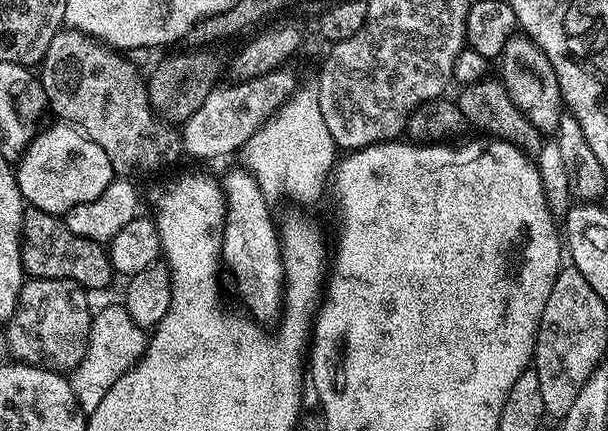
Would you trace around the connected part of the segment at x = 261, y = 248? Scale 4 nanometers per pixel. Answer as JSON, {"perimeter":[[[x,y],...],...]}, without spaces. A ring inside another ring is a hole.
{"perimeter":[[[237,169],[224,179],[226,216],[222,236],[222,259],[240,282],[244,299],[257,311],[255,314],[272,315],[281,310],[284,288],[284,263],[280,260],[280,238],[272,225],[270,201],[262,193],[258,181],[246,170]]]}

